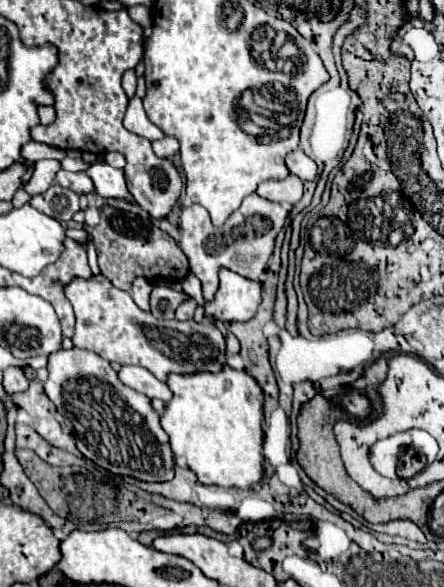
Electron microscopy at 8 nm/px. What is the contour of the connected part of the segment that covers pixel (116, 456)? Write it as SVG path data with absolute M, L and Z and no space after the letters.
M78 348L58 350L48 356L48 372L50 376L44 382L44 392L56 404L58 412L70 420L72 436L84 458L92 460L94 464L112 474L130 476L142 482L168 482L174 478L174 456L170 450L168 436L160 426L160 416L152 408L152 400L124 386L118 374L104 358L96 356L94 352L84 352Z

